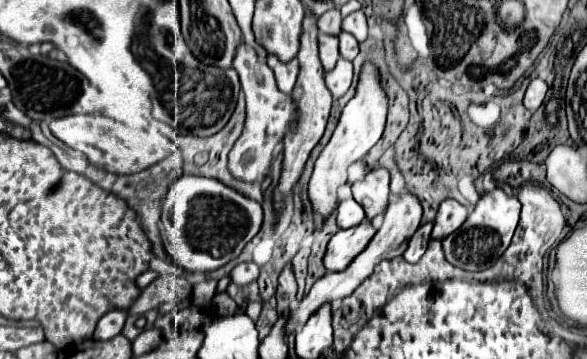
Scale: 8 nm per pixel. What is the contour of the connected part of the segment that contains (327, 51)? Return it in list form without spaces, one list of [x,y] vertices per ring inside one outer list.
[[[319,33],[319,59],[325,67],[325,71],[333,69],[339,59],[339,37]]]

